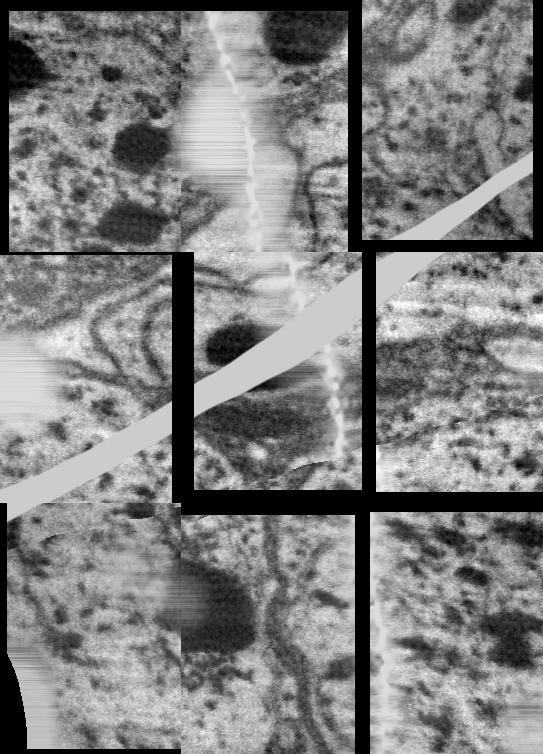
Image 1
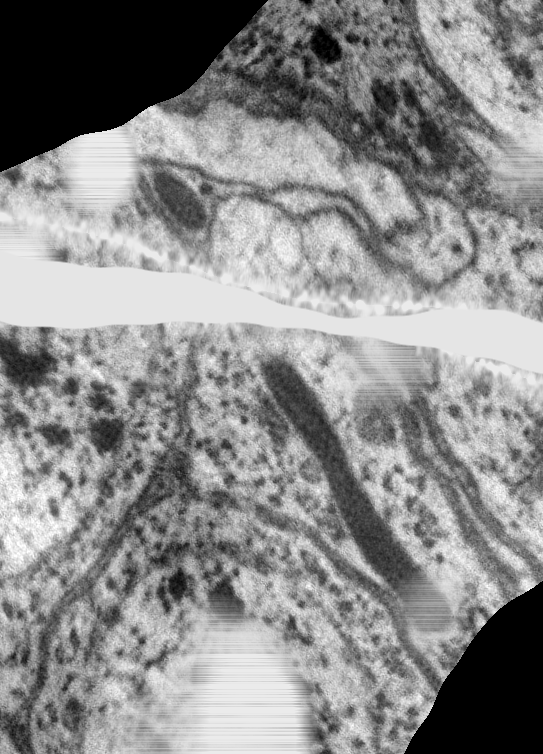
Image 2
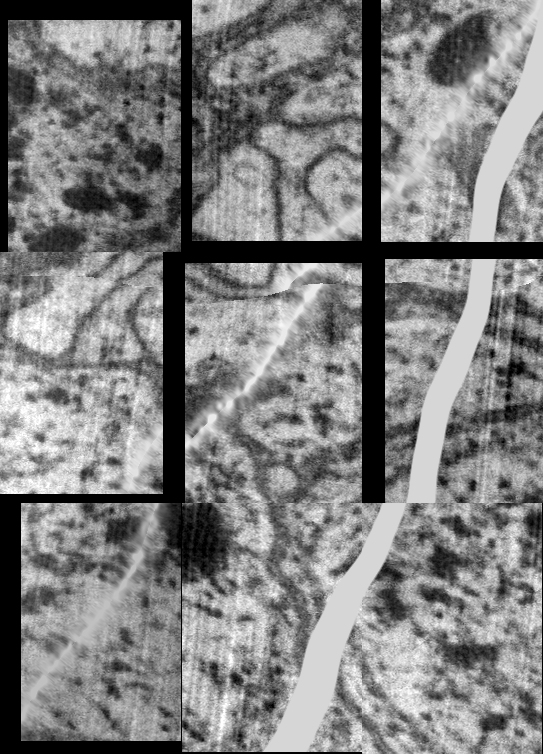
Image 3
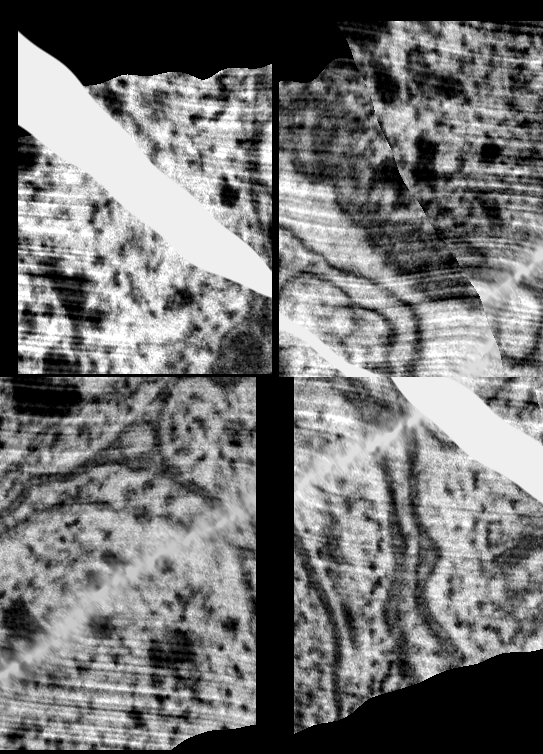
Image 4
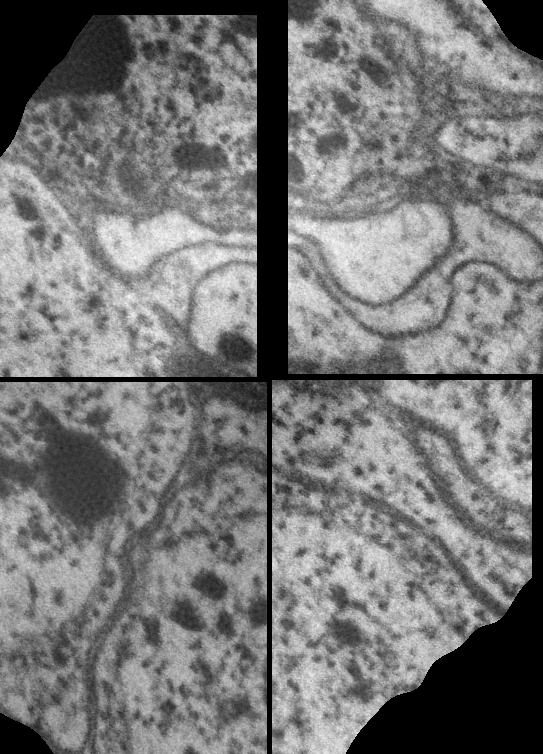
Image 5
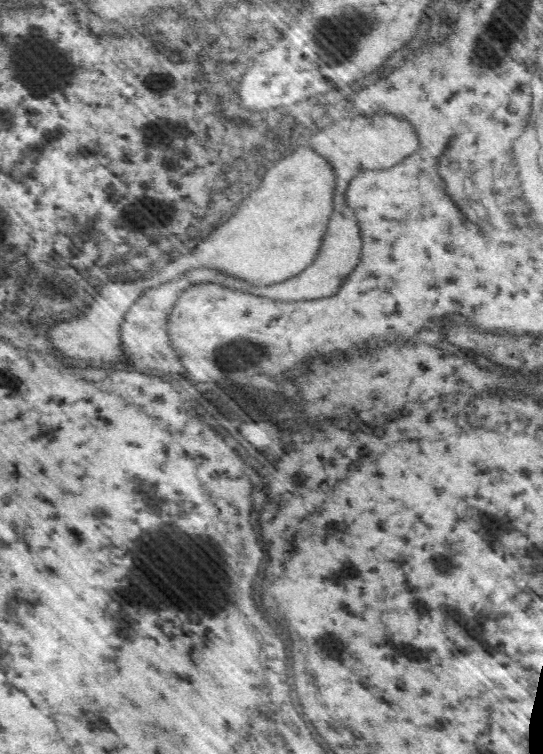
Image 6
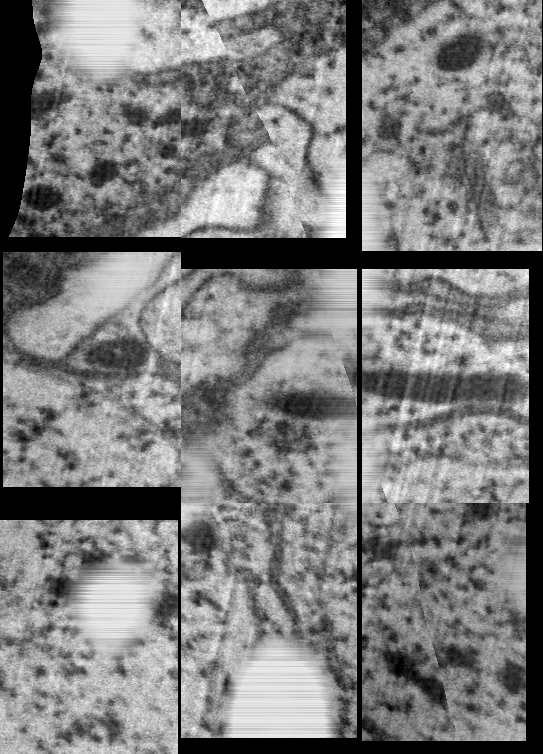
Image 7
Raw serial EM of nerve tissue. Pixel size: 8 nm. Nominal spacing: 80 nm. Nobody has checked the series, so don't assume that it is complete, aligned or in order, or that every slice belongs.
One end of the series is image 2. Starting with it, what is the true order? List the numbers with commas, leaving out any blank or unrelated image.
2, 7, 4, 3, 5, 6, 1

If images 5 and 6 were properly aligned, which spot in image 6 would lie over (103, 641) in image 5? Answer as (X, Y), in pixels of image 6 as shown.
(298, 683)

